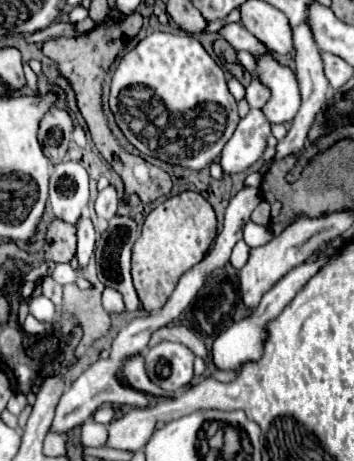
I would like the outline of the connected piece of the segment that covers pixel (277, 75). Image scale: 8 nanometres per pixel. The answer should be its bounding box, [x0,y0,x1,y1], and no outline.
[254,49,300,123]

